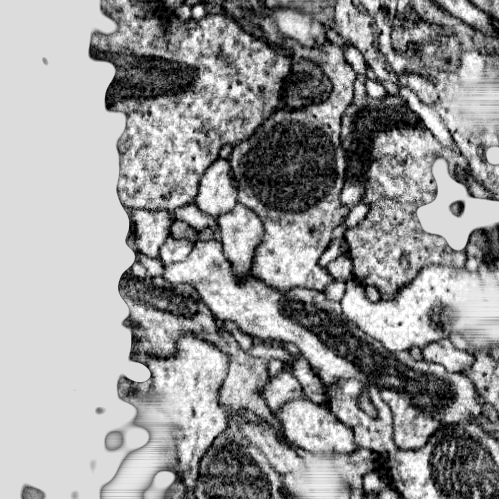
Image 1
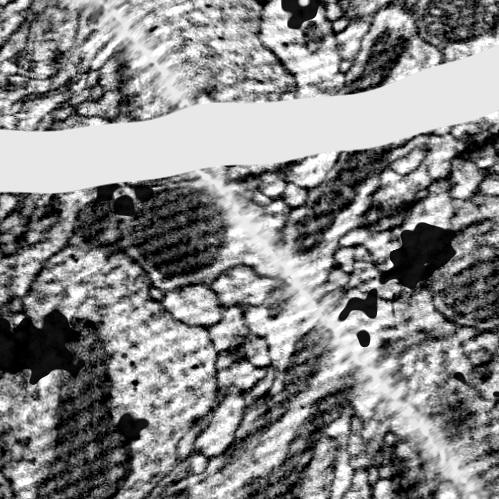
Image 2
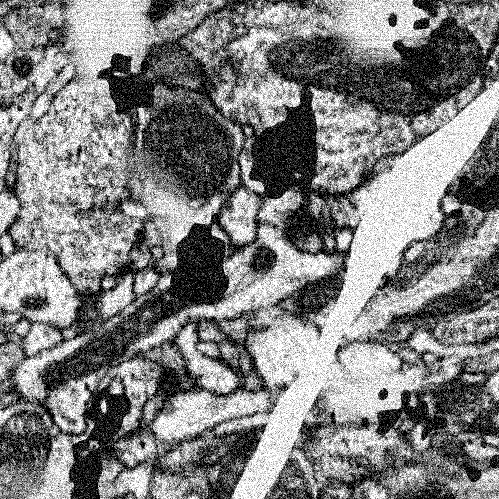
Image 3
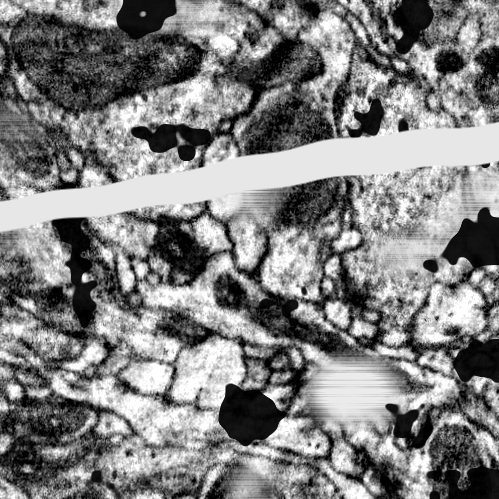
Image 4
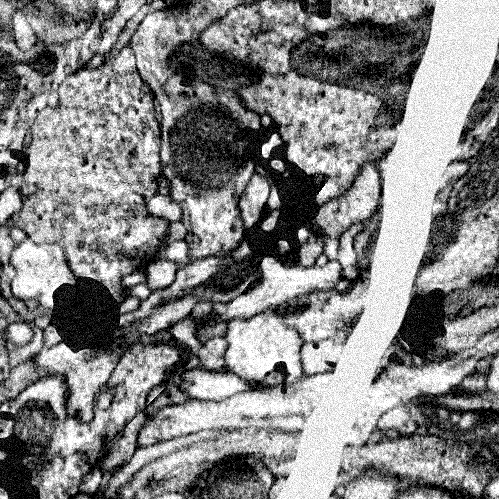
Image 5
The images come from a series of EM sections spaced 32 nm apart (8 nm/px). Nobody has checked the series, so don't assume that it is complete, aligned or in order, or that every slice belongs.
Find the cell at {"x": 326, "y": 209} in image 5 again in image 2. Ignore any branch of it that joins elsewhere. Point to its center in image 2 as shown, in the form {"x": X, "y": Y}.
{"x": 216, "y": 439}

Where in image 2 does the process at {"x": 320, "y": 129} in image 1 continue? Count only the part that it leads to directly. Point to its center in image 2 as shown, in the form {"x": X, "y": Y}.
{"x": 182, "y": 231}

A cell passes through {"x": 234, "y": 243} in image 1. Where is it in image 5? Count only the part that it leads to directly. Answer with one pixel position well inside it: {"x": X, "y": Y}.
{"x": 251, "y": 204}

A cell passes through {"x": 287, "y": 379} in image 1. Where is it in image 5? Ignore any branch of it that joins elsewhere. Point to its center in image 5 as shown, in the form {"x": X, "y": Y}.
{"x": 197, "y": 385}

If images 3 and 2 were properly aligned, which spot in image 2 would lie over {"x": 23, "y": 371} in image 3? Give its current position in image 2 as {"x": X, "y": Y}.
{"x": 381, "y": 22}

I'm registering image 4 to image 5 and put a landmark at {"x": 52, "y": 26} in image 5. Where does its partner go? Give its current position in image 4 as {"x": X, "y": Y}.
{"x": 441, "y": 23}

